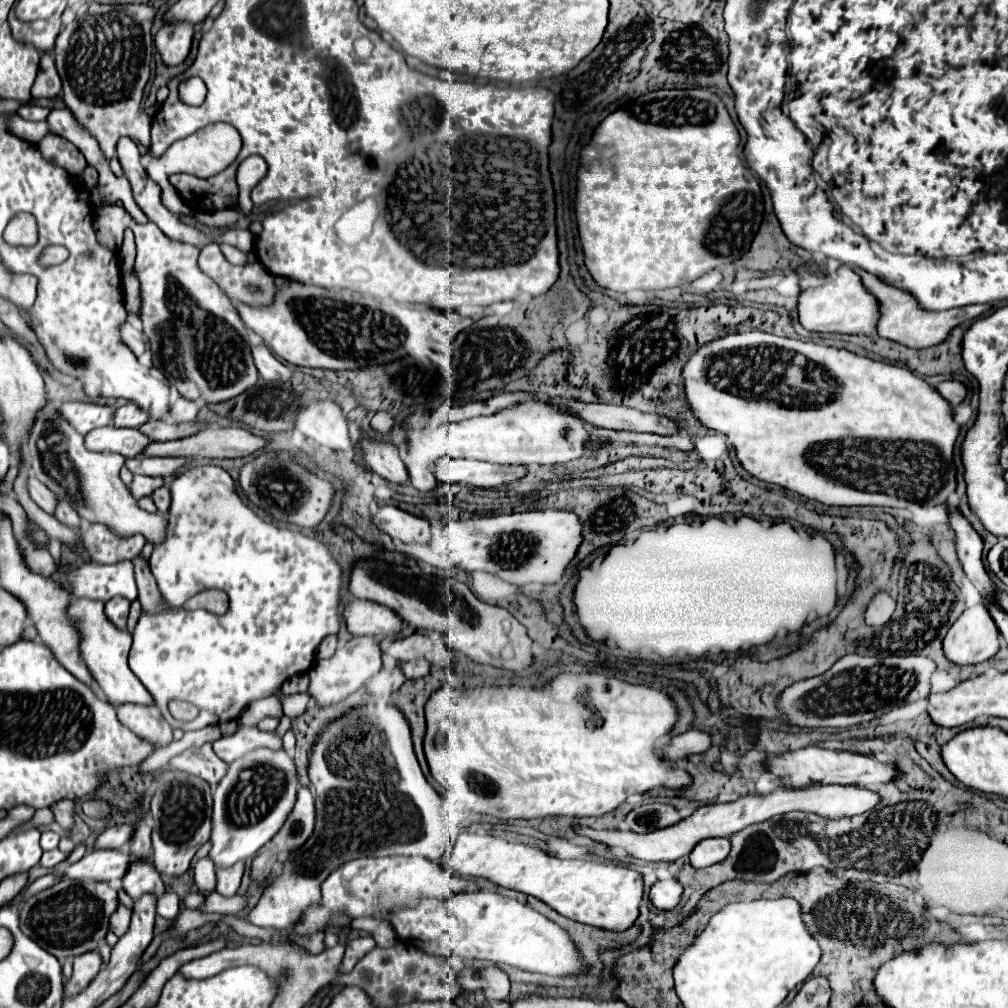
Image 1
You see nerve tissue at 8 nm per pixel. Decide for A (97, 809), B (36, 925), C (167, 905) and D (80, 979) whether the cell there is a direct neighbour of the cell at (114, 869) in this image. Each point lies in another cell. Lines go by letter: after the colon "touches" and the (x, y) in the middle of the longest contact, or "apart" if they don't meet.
A: apart
B: touches (87, 879)
C: apart
D: apart

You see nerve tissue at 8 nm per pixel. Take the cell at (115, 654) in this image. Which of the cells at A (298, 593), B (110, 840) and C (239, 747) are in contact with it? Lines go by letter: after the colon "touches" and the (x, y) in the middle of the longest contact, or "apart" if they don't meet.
A: touches (134, 672)
B: apart
C: apart

